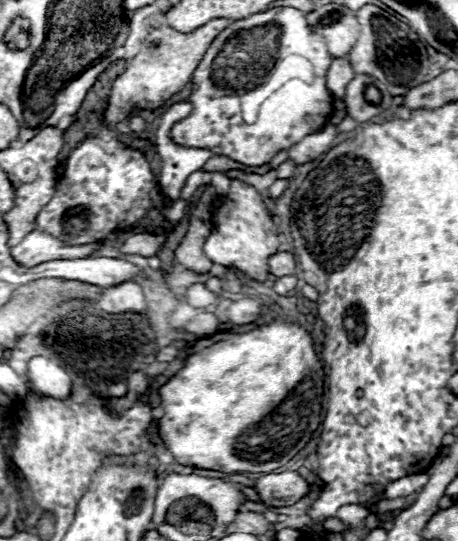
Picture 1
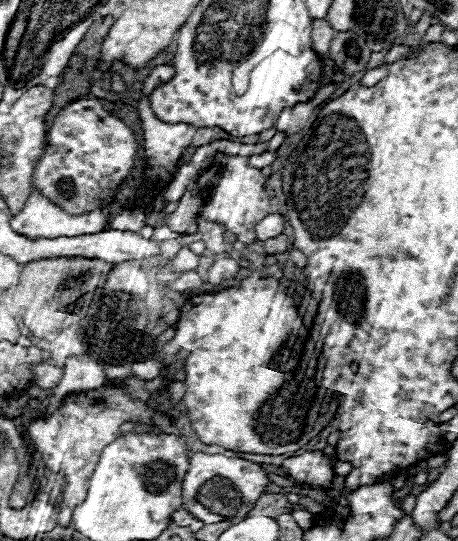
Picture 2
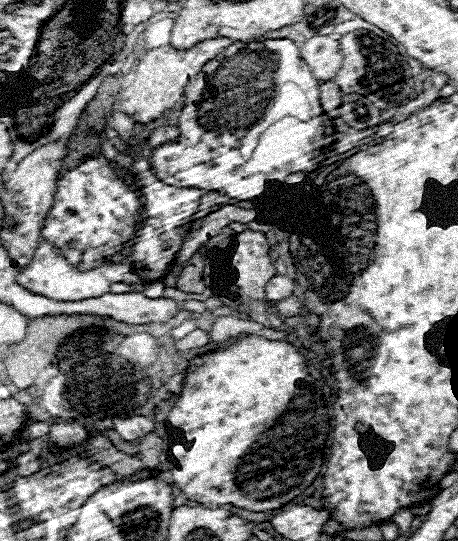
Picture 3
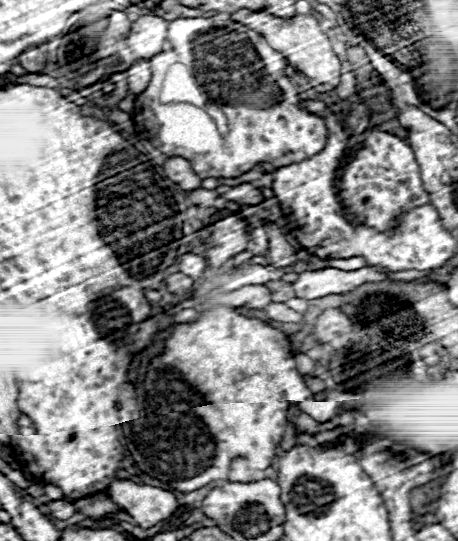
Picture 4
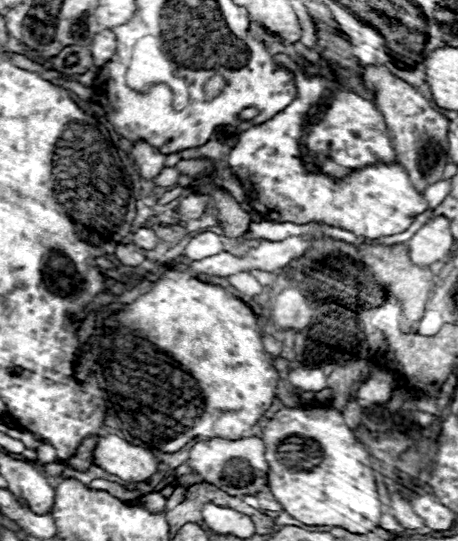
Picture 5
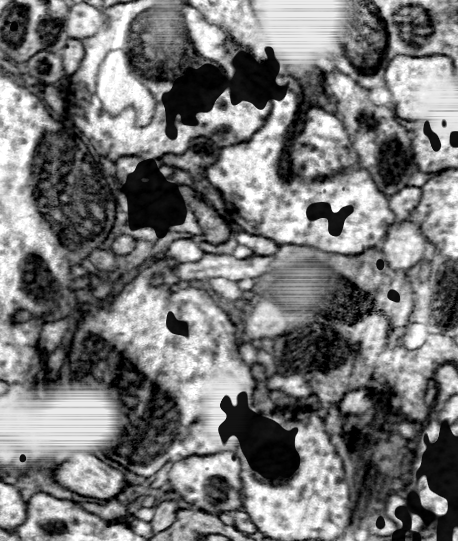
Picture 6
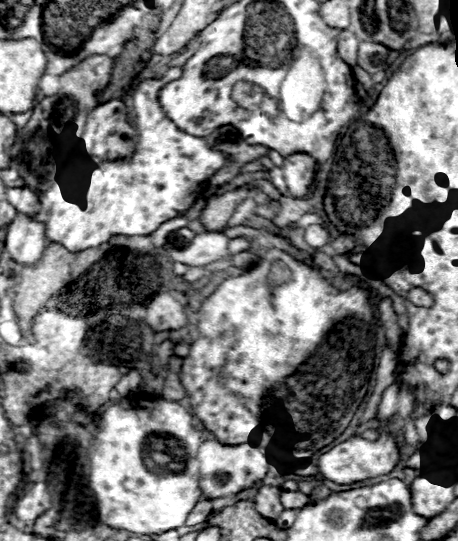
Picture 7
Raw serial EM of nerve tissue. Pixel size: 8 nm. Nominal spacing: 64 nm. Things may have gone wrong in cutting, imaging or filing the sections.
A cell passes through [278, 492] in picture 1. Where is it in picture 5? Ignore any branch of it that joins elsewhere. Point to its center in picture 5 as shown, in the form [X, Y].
[134, 465]

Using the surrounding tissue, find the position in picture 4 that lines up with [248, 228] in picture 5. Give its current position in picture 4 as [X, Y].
[291, 259]

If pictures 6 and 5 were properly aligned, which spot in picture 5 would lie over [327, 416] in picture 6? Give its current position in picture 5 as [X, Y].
[348, 407]

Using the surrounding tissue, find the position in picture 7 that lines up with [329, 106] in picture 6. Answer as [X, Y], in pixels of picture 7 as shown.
[101, 98]

